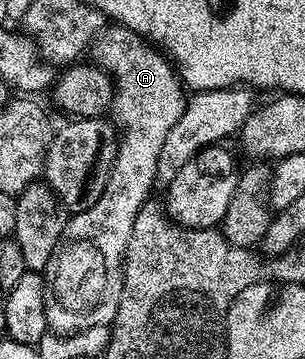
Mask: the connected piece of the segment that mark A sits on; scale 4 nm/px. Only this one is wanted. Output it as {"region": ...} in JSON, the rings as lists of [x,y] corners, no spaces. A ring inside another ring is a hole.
{"region":[[[118,25],[104,26],[103,32],[95,38],[89,55],[92,55],[90,58],[94,66],[100,67],[115,84],[109,115],[121,134],[109,181],[101,197],[92,207],[75,211],[72,219],[70,216],[64,222],[57,249],[53,249],[53,257],[49,257],[47,270],[42,272],[47,326],[56,335],[72,335],[81,329],[89,329],[102,323],[110,325],[117,317],[117,305],[121,305],[123,288],[123,254],[127,248],[129,233],[133,233],[133,221],[137,213],[143,208],[143,204],[148,202],[150,195],[147,194],[150,193],[151,186],[156,186],[161,145],[165,145],[169,129],[173,129],[173,125],[177,125],[177,121],[185,113],[188,101],[183,81],[179,78],[172,60],[162,50],[156,49],[146,39],[133,33],[133,29]]]}

